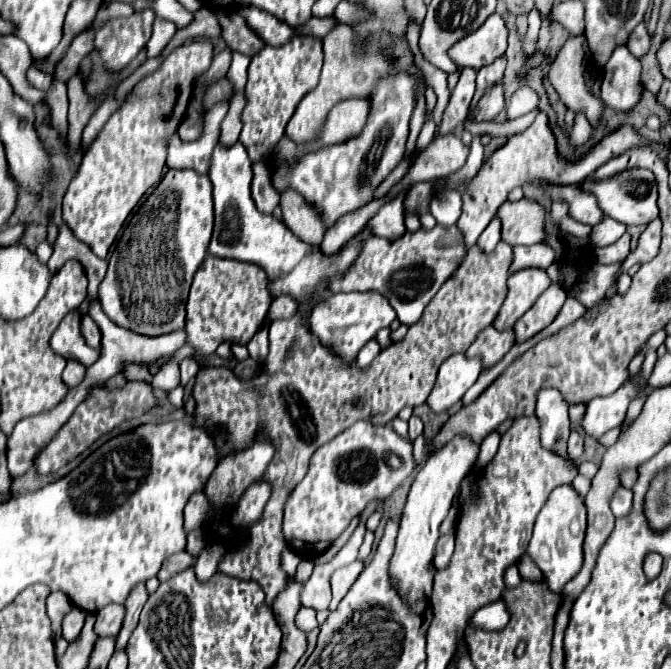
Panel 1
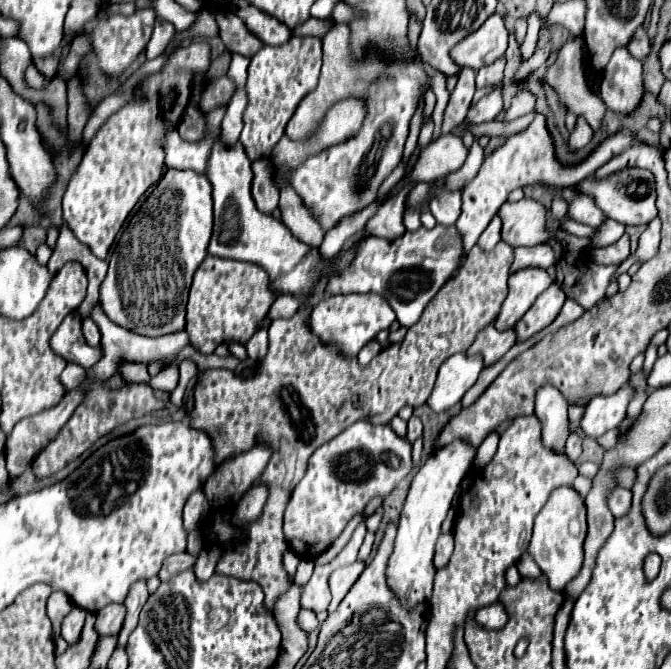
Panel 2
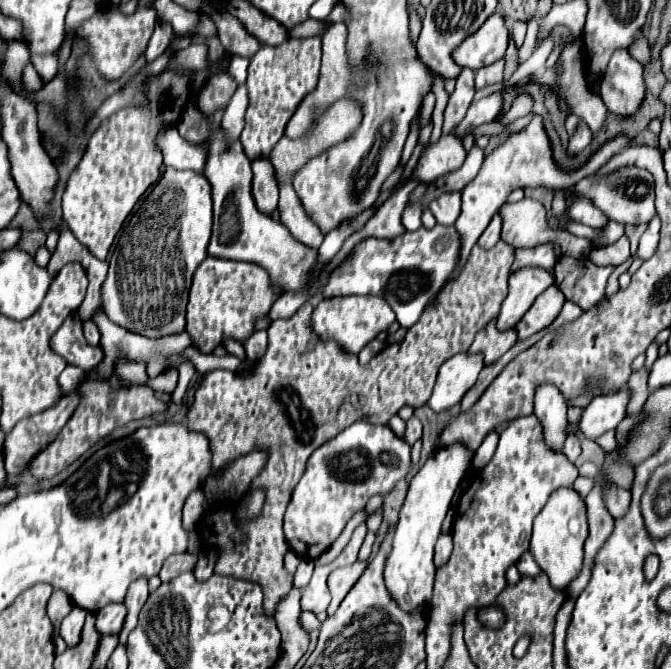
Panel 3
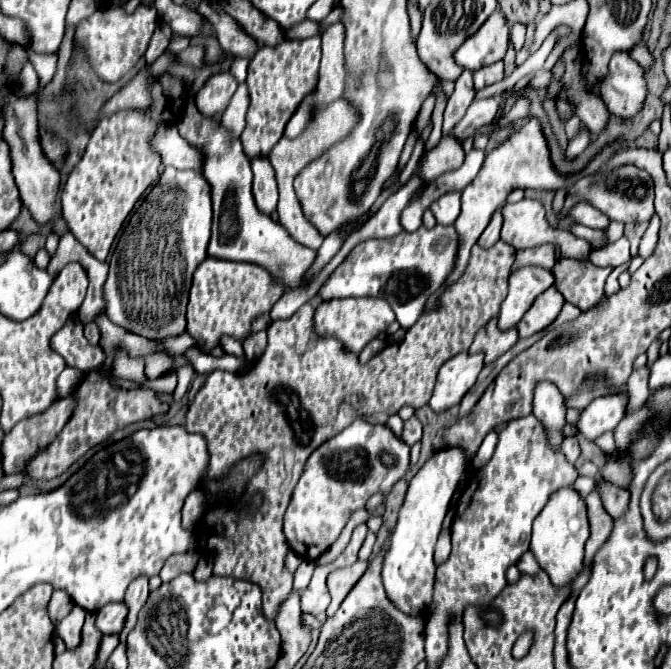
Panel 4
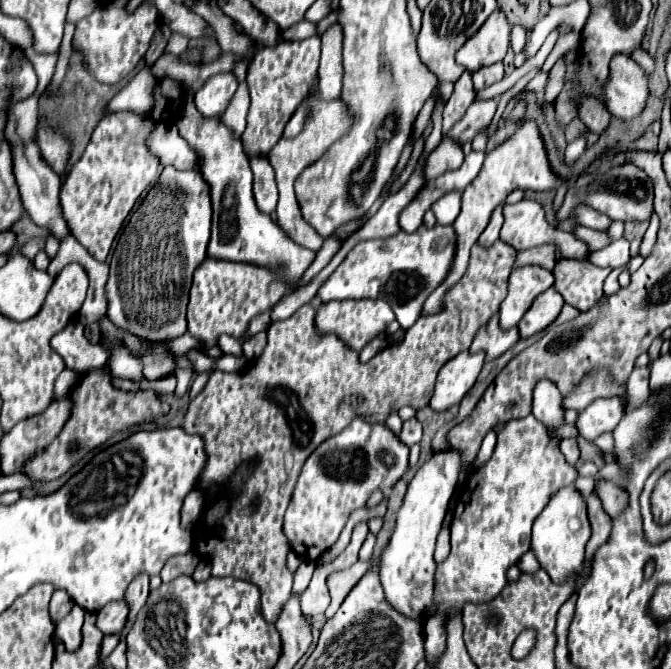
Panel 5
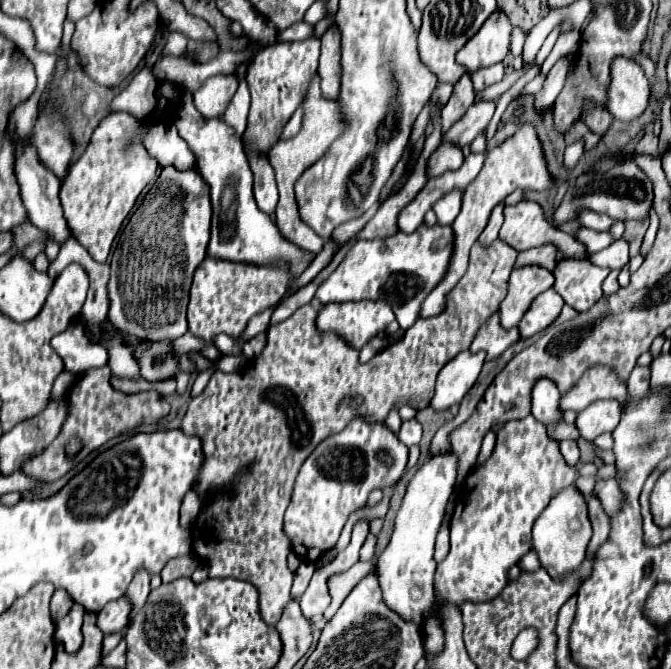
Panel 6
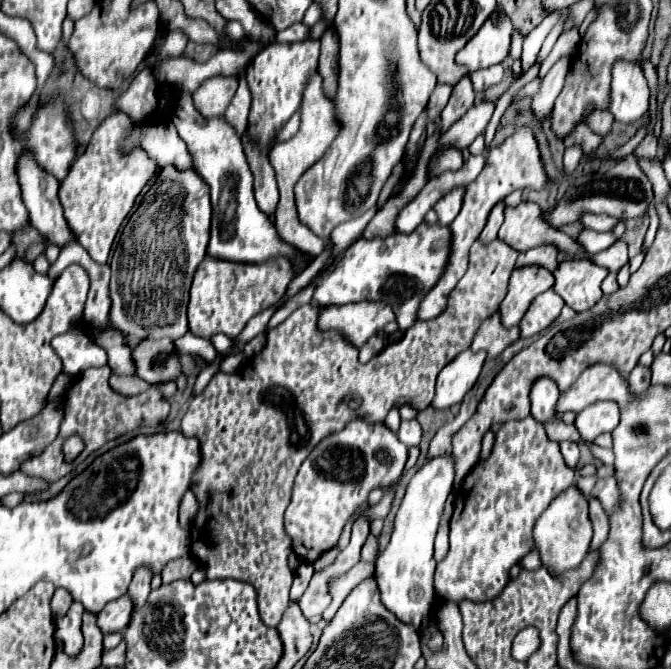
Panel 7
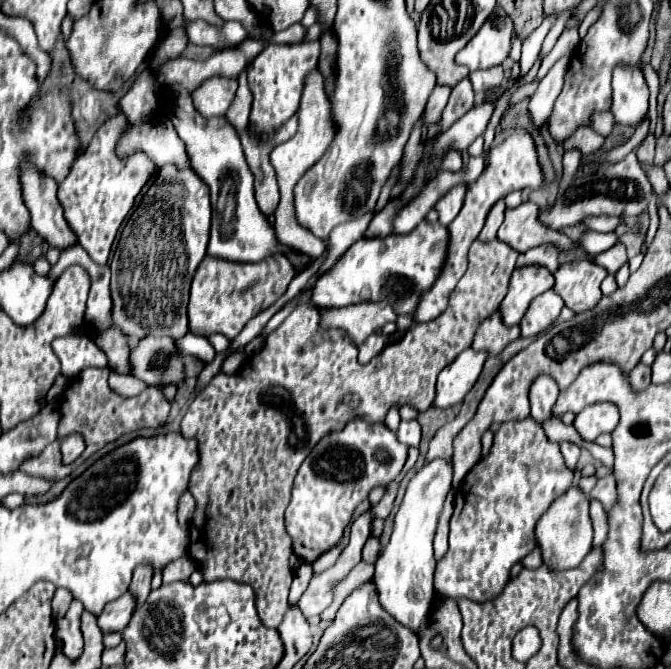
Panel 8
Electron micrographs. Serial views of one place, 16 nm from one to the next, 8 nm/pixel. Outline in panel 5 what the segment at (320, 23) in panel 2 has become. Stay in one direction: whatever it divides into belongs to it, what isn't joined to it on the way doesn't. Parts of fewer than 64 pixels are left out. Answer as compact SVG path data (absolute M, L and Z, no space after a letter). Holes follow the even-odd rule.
M306 20L281 32L283 41L304 40L316 35L316 24Z

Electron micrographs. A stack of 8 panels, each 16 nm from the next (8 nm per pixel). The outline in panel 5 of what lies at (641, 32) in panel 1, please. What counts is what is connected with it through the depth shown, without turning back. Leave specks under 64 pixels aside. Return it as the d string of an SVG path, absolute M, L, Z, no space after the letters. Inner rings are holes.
M643 47L638 48L638 50L634 52L632 59L644 69L646 76L650 76L652 74L655 62Z

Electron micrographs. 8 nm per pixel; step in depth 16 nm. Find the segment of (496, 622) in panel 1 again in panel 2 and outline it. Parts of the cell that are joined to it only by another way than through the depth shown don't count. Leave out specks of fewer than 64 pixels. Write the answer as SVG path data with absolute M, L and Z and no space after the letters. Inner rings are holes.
M499 602L490 604L490 606L484 606L476 612L476 622L482 626L482 628L488 628L488 630L498 630L506 624L506 612L504 612L504 606Z

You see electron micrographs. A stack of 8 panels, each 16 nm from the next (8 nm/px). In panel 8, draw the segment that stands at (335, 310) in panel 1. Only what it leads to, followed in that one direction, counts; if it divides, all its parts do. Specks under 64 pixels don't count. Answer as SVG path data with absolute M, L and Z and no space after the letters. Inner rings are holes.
M368 302L352 304L352 308L340 308L340 312L322 312L322 326L344 328L356 344L362 344L386 322L396 322L396 318L398 316L388 302Z

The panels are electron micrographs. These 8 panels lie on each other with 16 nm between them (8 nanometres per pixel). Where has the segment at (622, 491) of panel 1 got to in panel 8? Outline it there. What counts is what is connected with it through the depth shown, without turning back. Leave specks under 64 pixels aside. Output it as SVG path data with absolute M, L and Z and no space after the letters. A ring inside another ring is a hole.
M608 474L608 476L600 478L598 484L594 486L594 490L590 492L590 498L592 500L598 500L600 498L602 506L608 512L608 508L612 508L612 500L616 500L616 482L614 482L614 476Z

